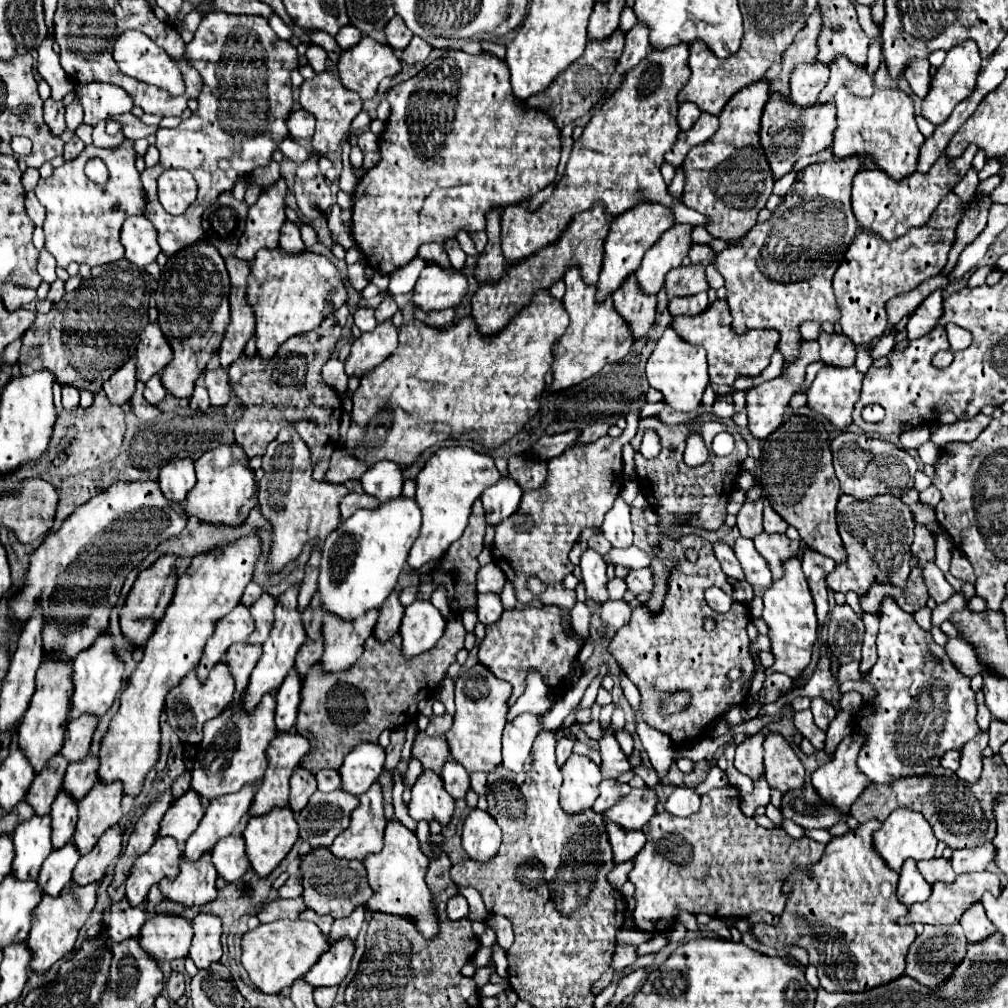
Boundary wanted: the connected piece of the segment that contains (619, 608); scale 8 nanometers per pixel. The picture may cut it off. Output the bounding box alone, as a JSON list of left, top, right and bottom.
[599,599,631,629]

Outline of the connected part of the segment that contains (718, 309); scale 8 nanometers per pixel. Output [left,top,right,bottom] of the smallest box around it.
[671,299,779,387]

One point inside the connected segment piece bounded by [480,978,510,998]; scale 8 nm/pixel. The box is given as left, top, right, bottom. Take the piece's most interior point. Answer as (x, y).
(490, 989)

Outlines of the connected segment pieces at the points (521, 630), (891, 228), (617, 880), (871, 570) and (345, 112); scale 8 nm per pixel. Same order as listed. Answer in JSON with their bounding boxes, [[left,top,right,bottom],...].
[[479,607,583,703],[853,145,977,241],[607,860,633,890],[827,495,915,595],[299,69,363,155]]

